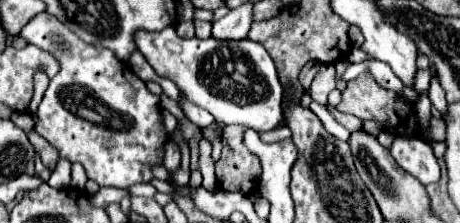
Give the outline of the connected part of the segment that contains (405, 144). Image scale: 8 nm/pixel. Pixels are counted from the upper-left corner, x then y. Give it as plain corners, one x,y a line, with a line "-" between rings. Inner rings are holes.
396,136
392,148
396,150
396,162
424,186
440,178
440,166
432,146
418,136

